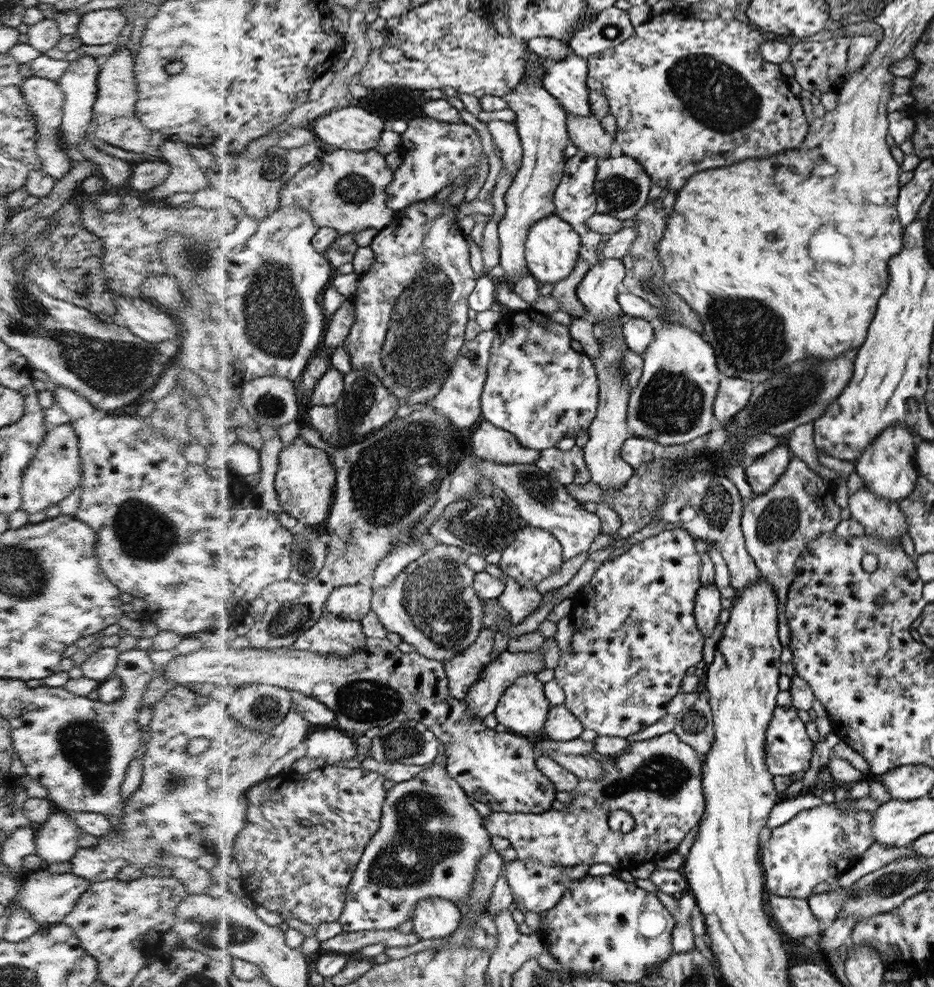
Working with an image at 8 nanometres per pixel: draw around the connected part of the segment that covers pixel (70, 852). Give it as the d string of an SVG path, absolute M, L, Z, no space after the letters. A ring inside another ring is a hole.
M69 812L52 813L37 830L35 856L48 865L53 862L68 863L79 849L77 838L82 831L73 819L73 814Z

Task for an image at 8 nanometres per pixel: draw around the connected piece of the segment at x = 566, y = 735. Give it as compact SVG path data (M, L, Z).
M562 703L551 707L544 729L540 733L545 739L569 741L578 739L584 729L584 725L574 716L573 711Z

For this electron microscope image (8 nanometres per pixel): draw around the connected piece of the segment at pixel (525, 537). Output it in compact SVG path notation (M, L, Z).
M527 525L516 534L512 544L502 551L499 568L506 576L511 576L522 588L537 588L540 582L561 571L562 564L564 564L563 548L562 542L558 541L554 534L545 529Z

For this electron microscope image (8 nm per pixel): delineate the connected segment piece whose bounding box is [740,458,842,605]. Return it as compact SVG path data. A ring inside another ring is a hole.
M794 458L769 492L753 495L744 509L740 525L748 555L756 562L761 577L776 585L777 596L781 597L783 605L795 578L794 566L806 545L820 535L833 532L842 522L842 508L836 505L835 491L836 486L826 483L818 471Z

